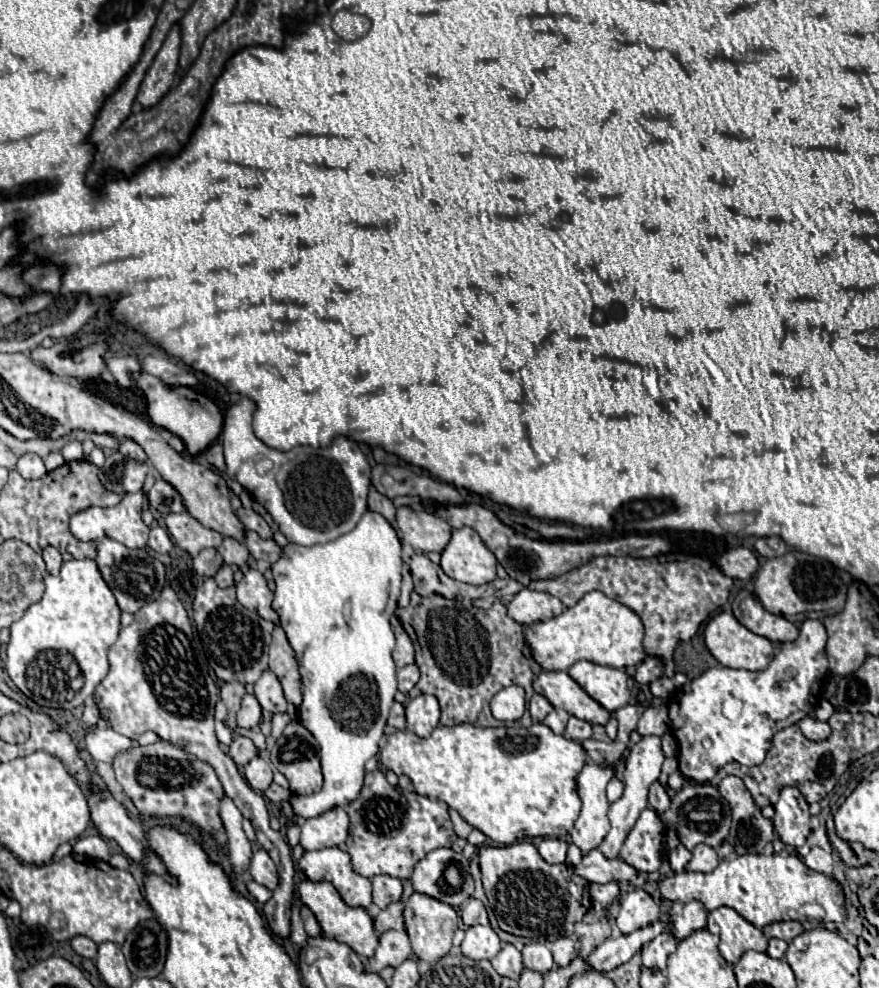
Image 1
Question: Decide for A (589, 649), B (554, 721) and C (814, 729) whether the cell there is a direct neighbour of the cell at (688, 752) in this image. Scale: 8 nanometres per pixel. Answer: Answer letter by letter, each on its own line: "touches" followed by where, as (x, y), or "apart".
A: apart
B: apart
C: touches (803, 717)

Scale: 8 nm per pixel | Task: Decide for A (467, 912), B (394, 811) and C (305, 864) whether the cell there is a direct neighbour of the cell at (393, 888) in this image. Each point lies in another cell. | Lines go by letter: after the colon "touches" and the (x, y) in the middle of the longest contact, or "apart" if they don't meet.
A: apart
B: touches (386, 874)
C: touches (371, 893)

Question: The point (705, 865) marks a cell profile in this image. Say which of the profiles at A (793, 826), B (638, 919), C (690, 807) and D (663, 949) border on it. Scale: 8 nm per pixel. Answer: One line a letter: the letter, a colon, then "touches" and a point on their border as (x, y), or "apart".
A: apart
B: apart
C: touches (705, 844)
D: apart

